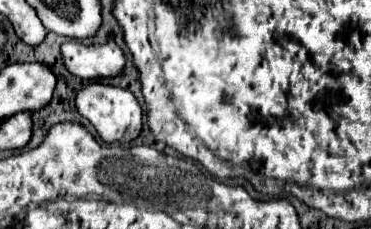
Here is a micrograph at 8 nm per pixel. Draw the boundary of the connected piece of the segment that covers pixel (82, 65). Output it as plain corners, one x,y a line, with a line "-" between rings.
71,39
61,45
61,55
67,69
81,79
119,77
127,63
115,41
107,41
105,45
83,45

